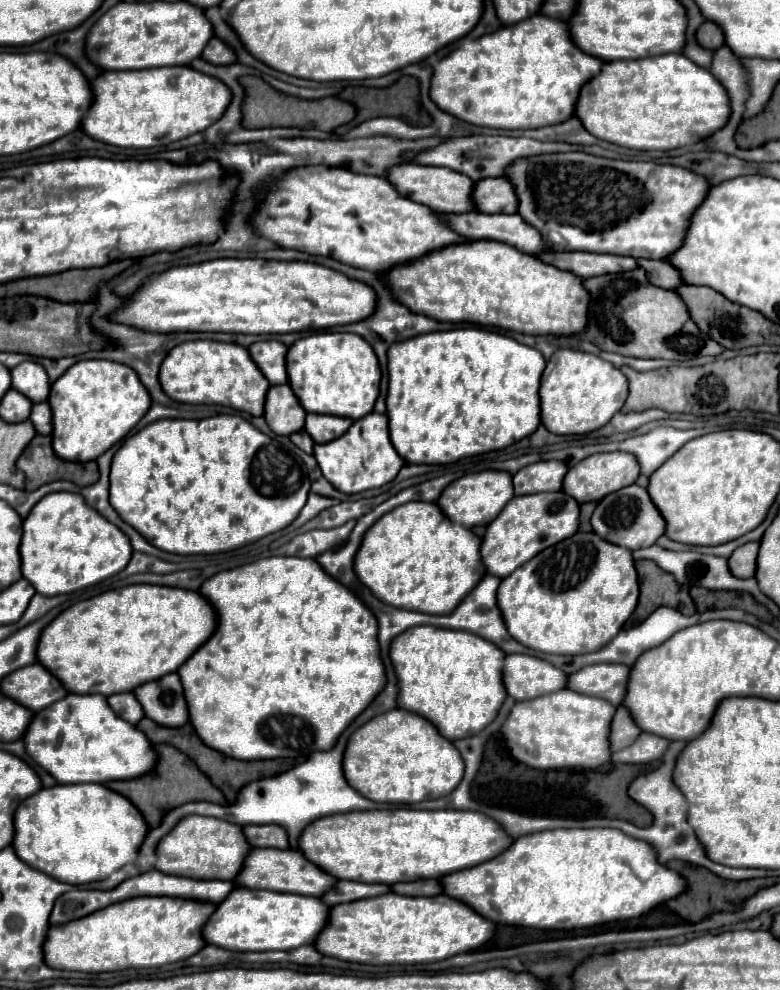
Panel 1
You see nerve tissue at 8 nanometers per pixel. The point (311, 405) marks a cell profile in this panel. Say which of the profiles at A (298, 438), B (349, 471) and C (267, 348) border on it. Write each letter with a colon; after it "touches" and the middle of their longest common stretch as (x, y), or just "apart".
A: apart
B: touches (364, 415)
C: touches (286, 365)

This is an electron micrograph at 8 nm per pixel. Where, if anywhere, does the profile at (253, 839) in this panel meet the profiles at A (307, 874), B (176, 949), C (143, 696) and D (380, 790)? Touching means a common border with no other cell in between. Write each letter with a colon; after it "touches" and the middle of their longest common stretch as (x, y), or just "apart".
A: touches (269, 848)
B: apart
C: apart
D: apart

